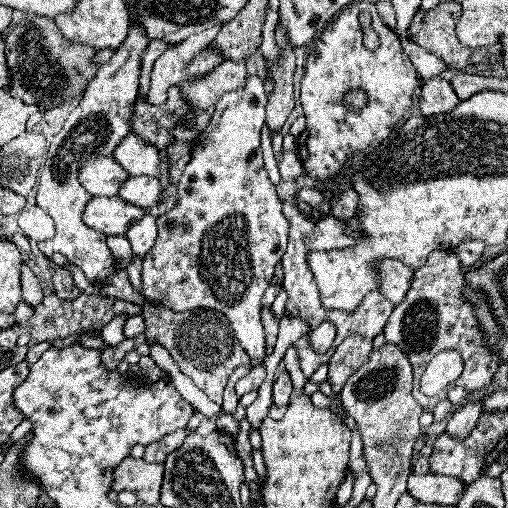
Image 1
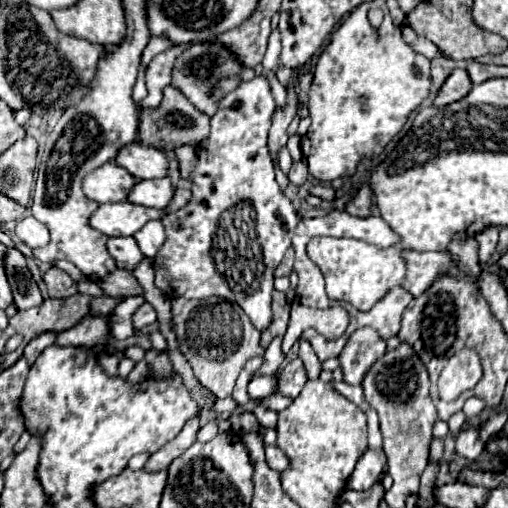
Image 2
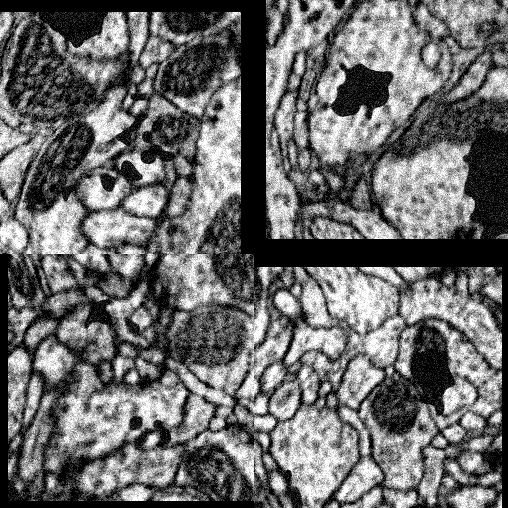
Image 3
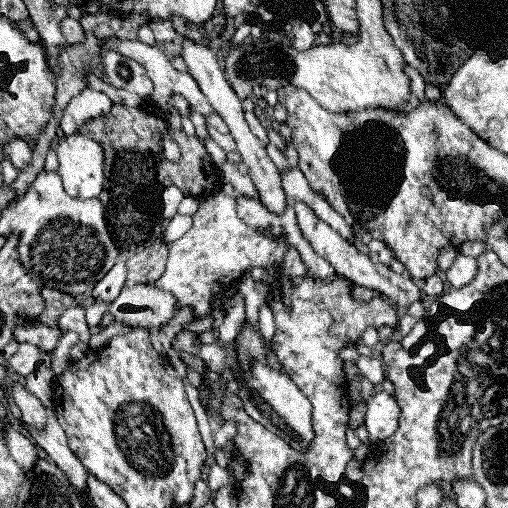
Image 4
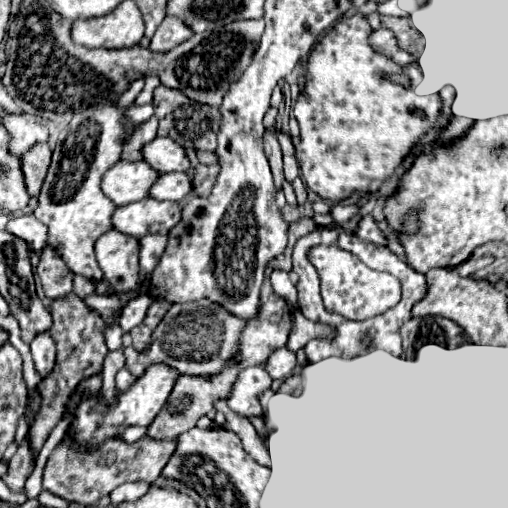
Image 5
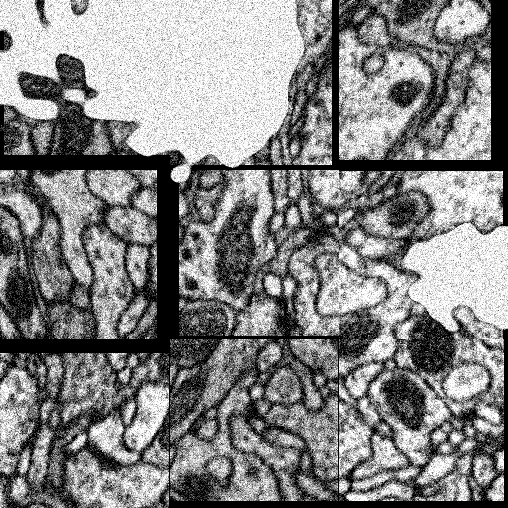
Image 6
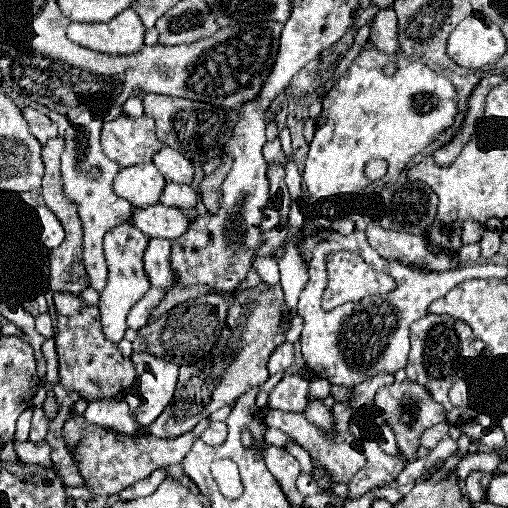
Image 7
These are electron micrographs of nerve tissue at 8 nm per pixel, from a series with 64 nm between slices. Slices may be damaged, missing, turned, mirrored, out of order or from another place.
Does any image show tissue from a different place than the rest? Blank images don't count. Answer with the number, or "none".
4

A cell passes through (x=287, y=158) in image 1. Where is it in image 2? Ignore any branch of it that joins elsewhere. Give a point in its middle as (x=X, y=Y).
(x=299, y=170)

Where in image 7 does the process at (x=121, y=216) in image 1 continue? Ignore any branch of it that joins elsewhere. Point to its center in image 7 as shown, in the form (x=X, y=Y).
(x=157, y=222)

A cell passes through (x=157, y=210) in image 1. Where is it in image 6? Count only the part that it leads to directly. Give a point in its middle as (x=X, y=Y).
(x=206, y=201)

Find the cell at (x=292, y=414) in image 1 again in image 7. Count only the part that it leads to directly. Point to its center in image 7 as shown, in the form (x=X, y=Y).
(x=335, y=460)

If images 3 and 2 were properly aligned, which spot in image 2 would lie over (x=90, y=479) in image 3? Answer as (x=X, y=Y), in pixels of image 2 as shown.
(x=87, y=493)

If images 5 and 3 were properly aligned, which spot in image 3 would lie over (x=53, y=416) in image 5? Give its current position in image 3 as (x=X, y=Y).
(x=58, y=410)

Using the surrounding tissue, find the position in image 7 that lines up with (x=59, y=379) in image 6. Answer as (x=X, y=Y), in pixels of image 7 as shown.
(x=54, y=350)

